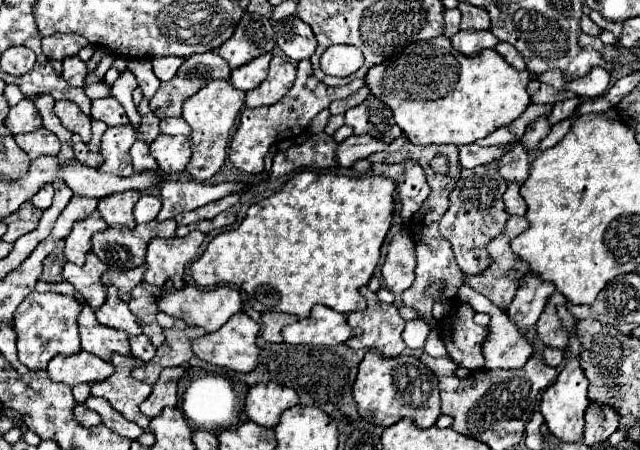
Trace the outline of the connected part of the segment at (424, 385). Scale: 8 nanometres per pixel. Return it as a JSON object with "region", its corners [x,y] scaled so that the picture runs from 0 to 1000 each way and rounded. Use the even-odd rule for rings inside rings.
{"region":[[[573,782],[561,809],[561,831],[552,858],[552,880],[567,929],[605,951],[627,929],[642,929],[655,951],[673,951],[689,924],[686,844],[661,818],[661,804],[648,791],[602,796],[589,782]]]}

